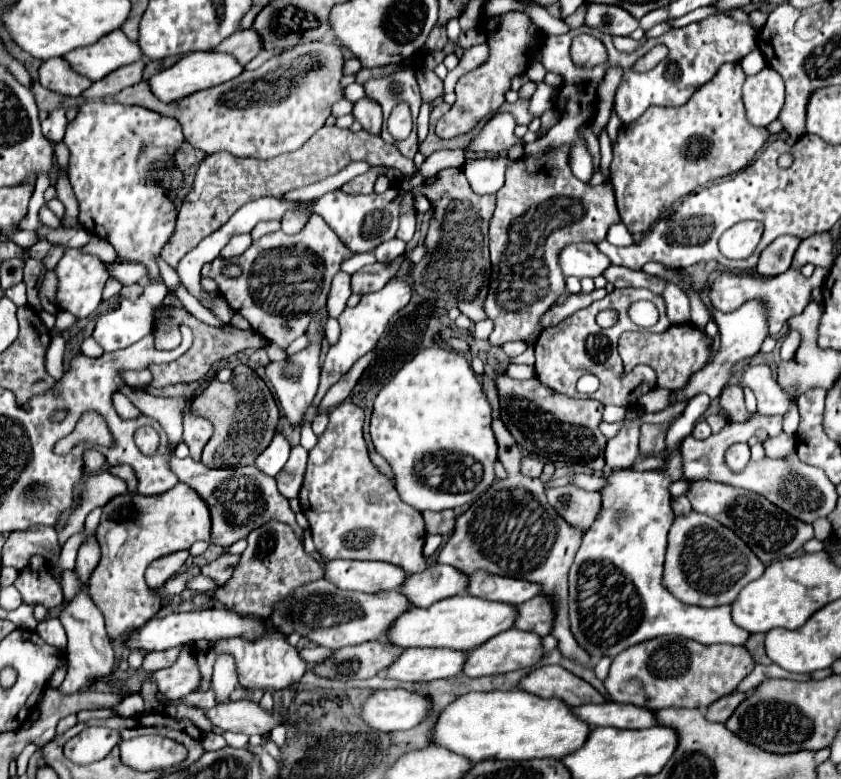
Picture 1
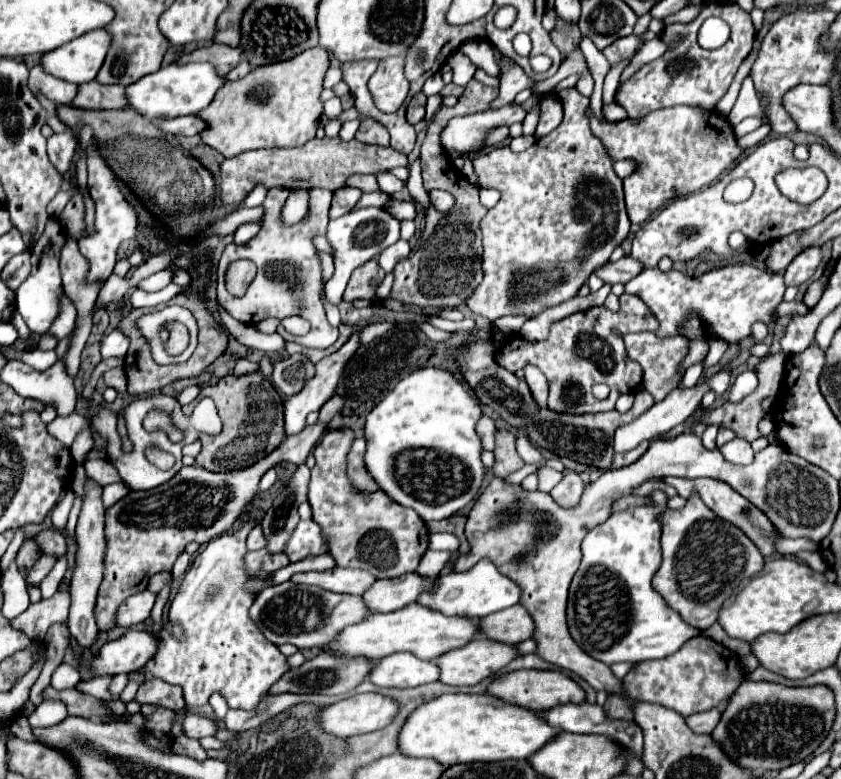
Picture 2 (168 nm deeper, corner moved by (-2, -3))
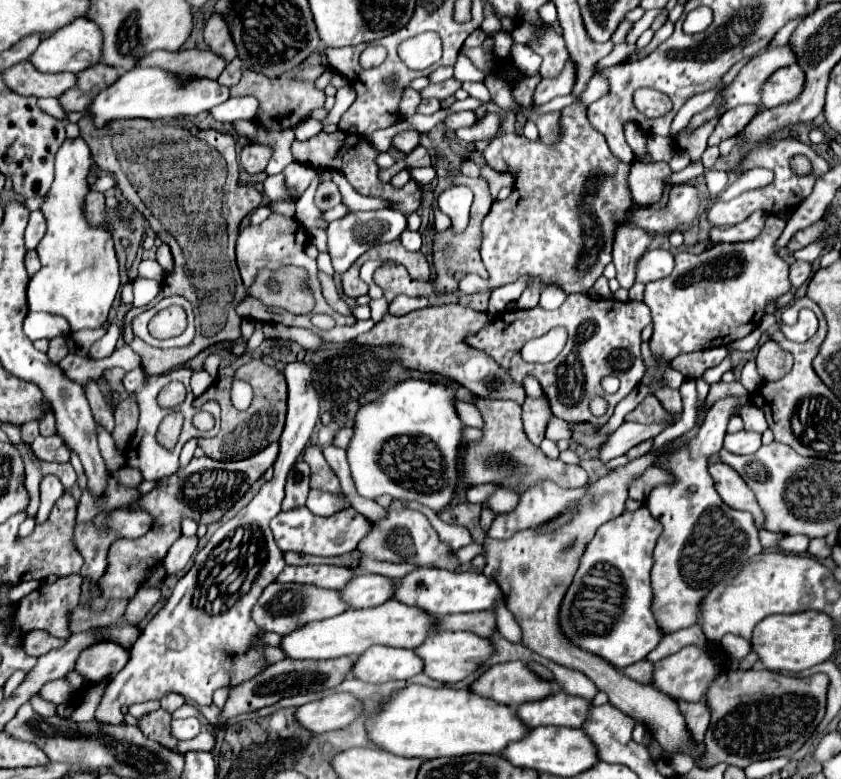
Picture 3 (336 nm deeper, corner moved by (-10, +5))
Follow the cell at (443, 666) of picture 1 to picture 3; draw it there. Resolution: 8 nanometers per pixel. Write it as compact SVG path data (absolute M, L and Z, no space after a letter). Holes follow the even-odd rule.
M376 646L368 648L368 652L362 652L358 658L354 658L350 676L378 684L388 680L408 680L420 674L422 668L422 660L412 650Z

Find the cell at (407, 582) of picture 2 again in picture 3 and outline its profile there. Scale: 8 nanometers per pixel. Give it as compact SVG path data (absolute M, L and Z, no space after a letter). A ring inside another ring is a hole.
M356 574L340 594L350 608L370 608L390 600L394 596L394 584L394 578L380 574Z

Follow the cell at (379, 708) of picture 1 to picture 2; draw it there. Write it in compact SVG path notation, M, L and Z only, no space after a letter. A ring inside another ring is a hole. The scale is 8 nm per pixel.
M356 694L326 706L320 716L320 726L328 734L350 738L386 728L398 716L398 710L400 704L390 696Z

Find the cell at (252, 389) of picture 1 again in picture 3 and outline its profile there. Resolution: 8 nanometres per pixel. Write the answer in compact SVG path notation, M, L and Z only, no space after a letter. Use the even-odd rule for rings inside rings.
M250 360L242 368L236 370L234 378L248 382L254 388L254 400L248 410L240 412L232 406L230 402L230 384L232 378L218 378L202 396L198 396L194 402L208 402L216 400L222 408L222 428L216 438L200 438L198 446L204 450L206 456L212 460L244 460L248 456L254 456L256 452L264 450L268 444L278 442L282 428L284 428L284 418L286 418L286 380L284 374L262 360Z

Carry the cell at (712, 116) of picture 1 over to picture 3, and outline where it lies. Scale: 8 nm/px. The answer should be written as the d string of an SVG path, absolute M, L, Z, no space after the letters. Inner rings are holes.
M656 162L650 168L632 166L628 176L628 190L638 206L656 204L664 192L664 178L670 176L666 162Z

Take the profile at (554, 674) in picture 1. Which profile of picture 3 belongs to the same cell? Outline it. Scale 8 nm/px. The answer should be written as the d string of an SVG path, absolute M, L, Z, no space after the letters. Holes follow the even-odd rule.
M516 660L490 666L468 688L478 696L492 698L508 708L518 708L524 702L546 698L552 682L540 680L524 662Z

